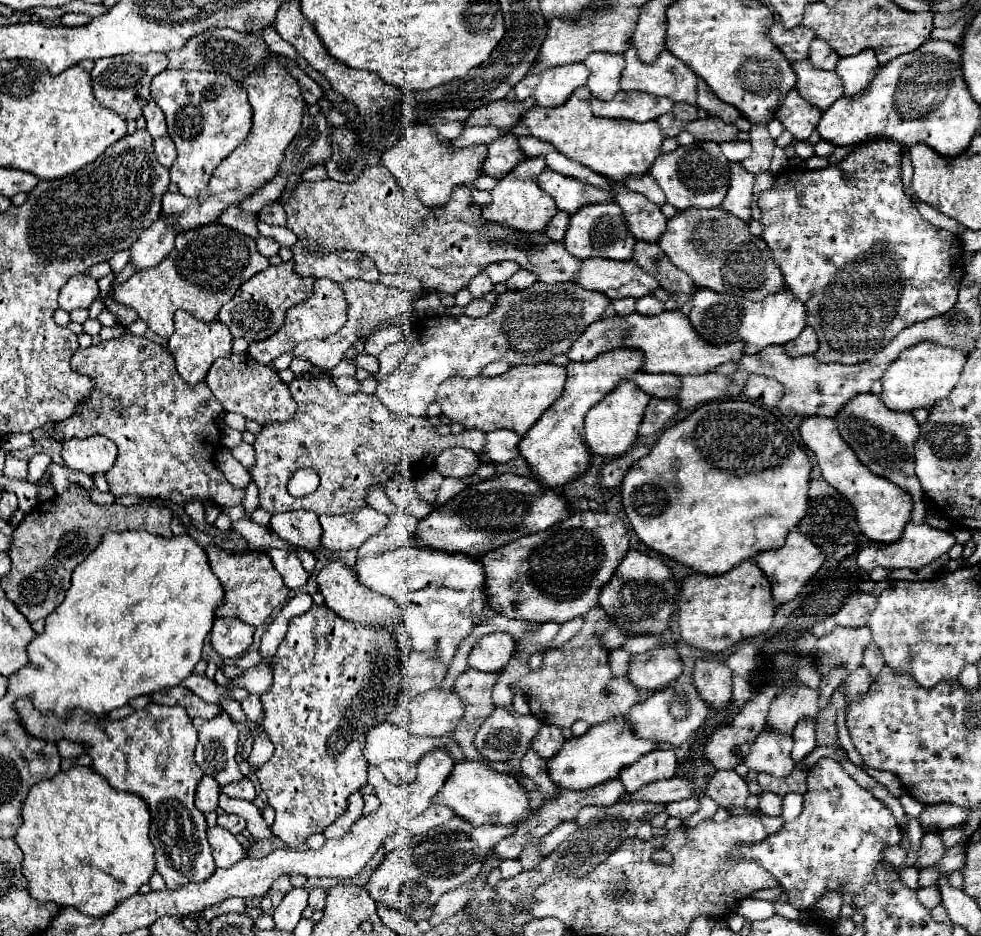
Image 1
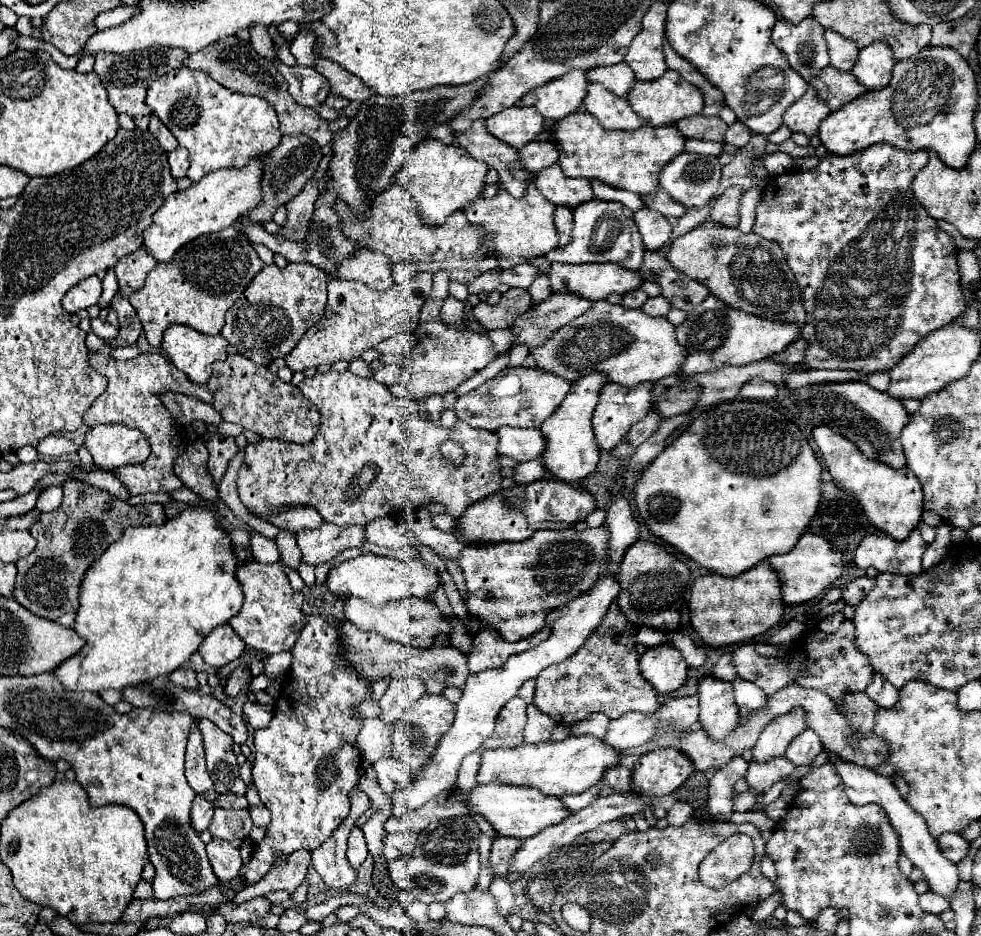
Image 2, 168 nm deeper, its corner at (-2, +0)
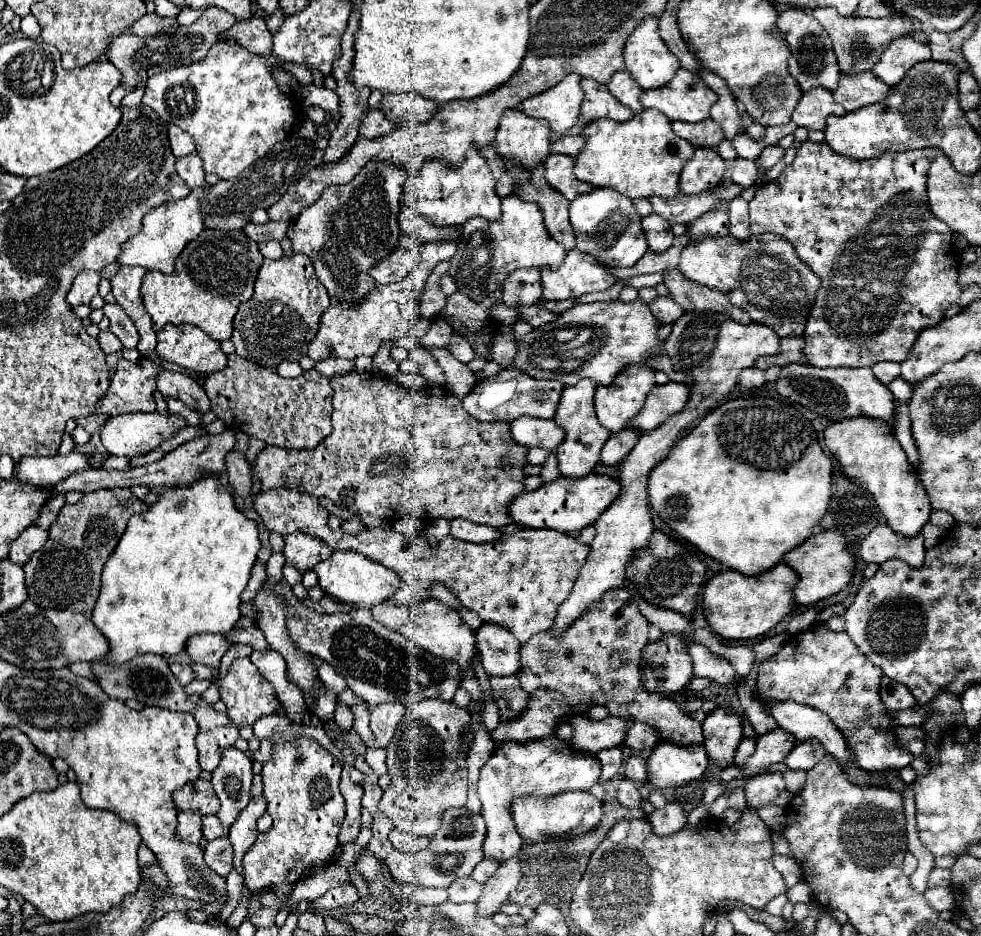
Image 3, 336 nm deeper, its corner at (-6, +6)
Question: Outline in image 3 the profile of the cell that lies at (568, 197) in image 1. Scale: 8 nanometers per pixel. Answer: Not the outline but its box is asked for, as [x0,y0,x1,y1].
[544,155,592,201]

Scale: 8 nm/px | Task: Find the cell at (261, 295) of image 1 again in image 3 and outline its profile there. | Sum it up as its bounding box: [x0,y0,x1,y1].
[232,253,330,369]

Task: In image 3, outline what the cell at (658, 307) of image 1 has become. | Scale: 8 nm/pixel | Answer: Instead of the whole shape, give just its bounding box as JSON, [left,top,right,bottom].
[648,297,684,323]

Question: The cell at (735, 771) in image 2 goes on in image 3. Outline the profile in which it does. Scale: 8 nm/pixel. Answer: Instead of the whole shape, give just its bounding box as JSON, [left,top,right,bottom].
[734,737,756,765]

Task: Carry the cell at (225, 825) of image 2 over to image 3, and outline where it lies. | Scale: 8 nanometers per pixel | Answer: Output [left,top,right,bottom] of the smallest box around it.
[202,815,230,841]

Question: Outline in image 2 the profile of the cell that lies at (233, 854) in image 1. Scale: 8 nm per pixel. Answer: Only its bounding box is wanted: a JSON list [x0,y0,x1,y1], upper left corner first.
[206,839,242,883]

